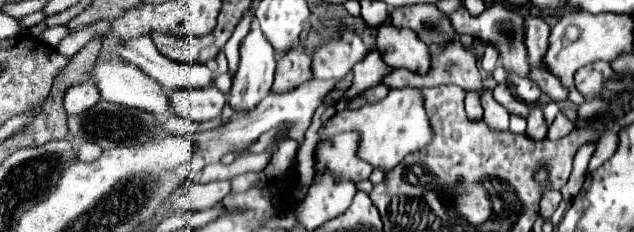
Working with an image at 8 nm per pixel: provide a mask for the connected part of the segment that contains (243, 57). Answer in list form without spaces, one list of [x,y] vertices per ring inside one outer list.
[[[254,26],[240,44],[240,68],[232,82],[230,106],[238,110],[252,110],[264,96],[268,96],[276,70],[274,48],[268,44],[258,26]]]

